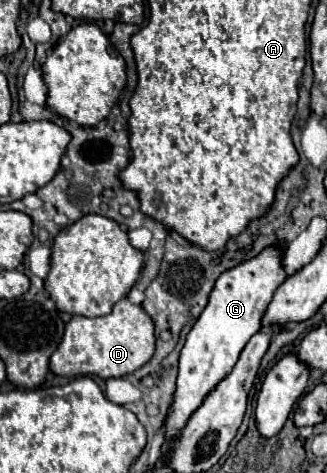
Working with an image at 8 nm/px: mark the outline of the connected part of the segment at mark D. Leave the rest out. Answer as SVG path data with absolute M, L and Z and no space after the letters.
M120 299L104 317L72 317L66 323L62 341L50 357L50 371L62 377L96 375L100 379L124 377L140 369L154 355L154 323L140 305Z

